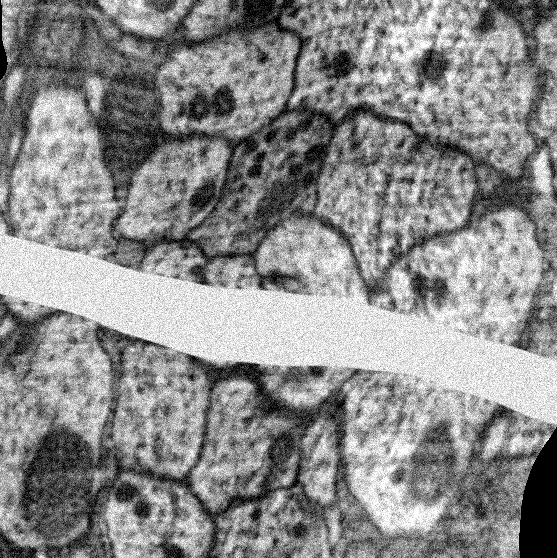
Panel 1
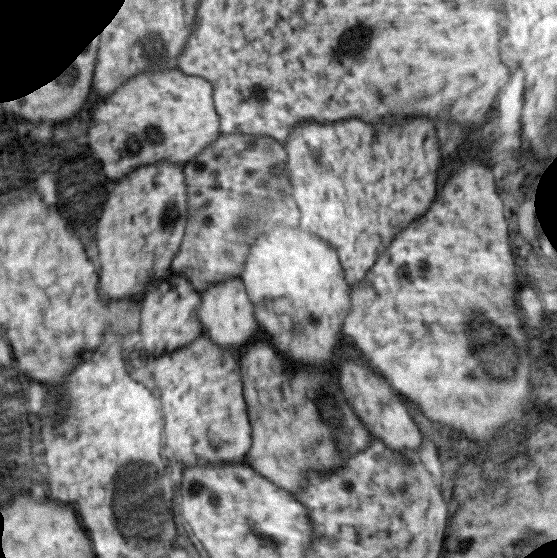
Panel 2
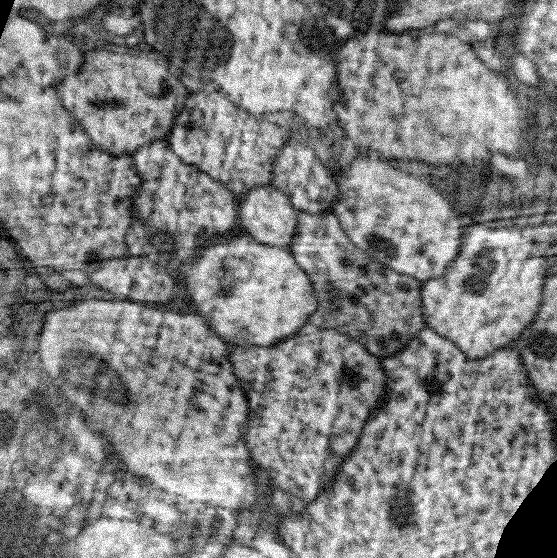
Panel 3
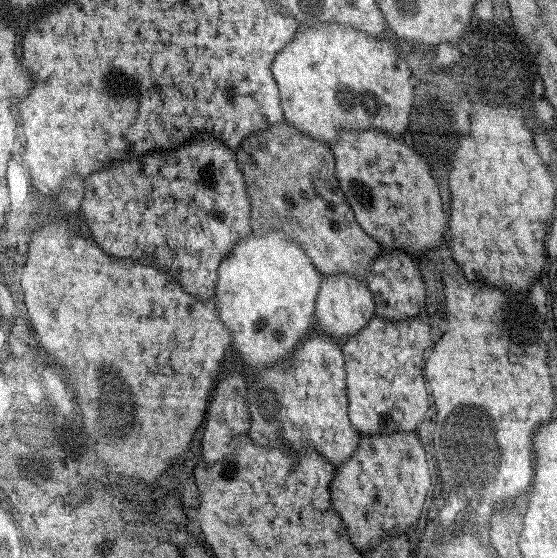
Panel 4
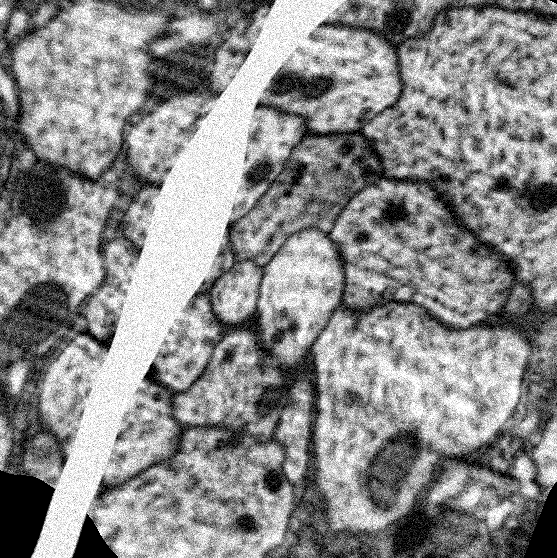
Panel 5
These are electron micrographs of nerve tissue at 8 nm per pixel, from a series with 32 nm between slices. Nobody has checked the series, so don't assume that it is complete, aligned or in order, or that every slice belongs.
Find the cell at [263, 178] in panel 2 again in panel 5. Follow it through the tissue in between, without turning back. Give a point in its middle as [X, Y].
[315, 183]

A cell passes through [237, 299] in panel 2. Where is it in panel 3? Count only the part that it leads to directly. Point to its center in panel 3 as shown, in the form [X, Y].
[268, 217]

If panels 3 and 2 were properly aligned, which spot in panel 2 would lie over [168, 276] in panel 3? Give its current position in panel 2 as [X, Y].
[341, 376]

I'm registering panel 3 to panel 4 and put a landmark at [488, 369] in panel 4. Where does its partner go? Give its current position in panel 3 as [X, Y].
[267, 51]

